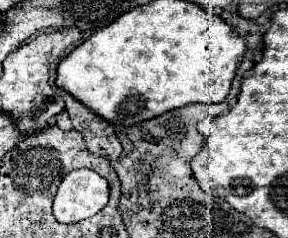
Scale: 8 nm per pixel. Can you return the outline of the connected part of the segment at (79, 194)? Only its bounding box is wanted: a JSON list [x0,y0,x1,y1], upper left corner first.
[54,168,108,222]

